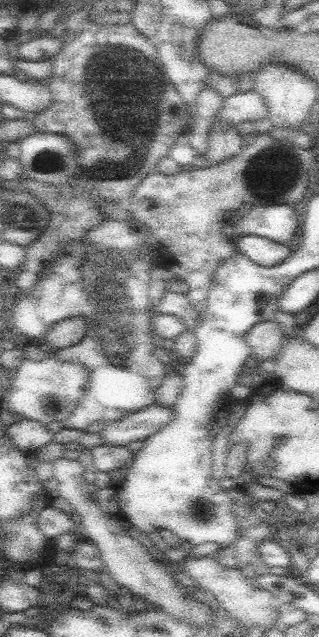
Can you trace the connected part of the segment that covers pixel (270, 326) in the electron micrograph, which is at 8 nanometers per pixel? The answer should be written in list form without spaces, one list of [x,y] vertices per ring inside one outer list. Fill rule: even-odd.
[[[263,321],[247,333],[245,341],[249,345],[251,357],[255,357],[257,363],[265,363],[277,359],[285,343],[285,335],[275,321]]]

